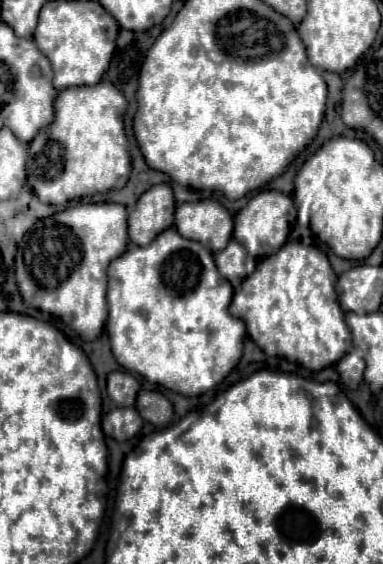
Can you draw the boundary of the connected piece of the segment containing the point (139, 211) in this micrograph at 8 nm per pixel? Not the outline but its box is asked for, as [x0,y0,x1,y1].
[129,184,175,246]

